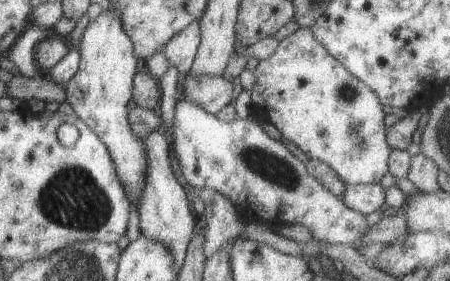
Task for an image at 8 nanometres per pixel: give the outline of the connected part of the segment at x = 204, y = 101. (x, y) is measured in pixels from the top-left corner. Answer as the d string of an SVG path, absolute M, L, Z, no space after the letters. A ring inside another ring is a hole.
M189 73L180 83L182 95L202 107L206 113L216 115L224 106L232 103L237 85L220 75L194 75Z

